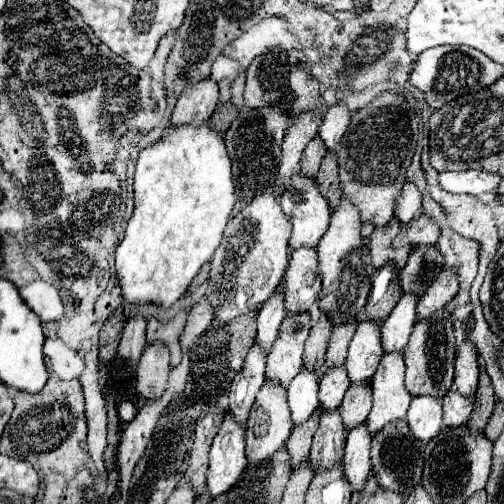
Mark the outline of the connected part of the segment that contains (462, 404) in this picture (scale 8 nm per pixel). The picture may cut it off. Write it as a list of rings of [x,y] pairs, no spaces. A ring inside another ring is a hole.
[[[454,389],[448,393],[448,397],[442,399],[442,407],[444,407],[442,423],[446,429],[466,425],[472,413],[472,401],[464,401],[464,397],[460,397]]]

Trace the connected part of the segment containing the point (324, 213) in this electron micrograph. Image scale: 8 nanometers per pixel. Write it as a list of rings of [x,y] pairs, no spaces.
[[[294,175],[280,197],[280,205],[292,223],[290,249],[314,249],[330,223],[330,209],[324,205],[324,197],[316,193],[316,181],[304,181],[304,177]]]

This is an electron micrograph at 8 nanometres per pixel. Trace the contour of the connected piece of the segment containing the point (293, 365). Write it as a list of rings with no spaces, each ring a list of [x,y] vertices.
[[[308,313],[300,317],[286,317],[280,325],[278,339],[274,341],[272,353],[266,363],[266,381],[280,383],[284,389],[302,369],[304,341],[310,333],[312,319]]]

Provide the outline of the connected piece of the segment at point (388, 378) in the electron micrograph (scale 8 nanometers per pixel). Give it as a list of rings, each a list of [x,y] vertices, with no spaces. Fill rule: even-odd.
[[[402,353],[384,355],[376,375],[372,377],[372,411],[366,419],[368,433],[374,437],[384,425],[406,417],[412,397],[404,389],[404,359]]]

